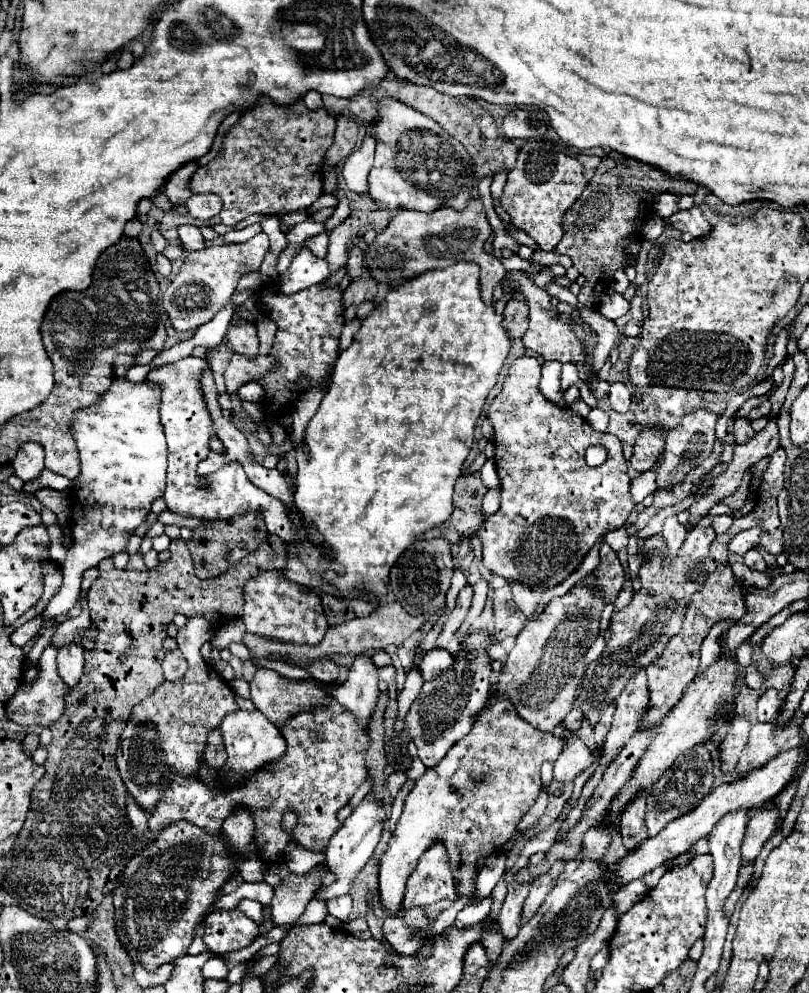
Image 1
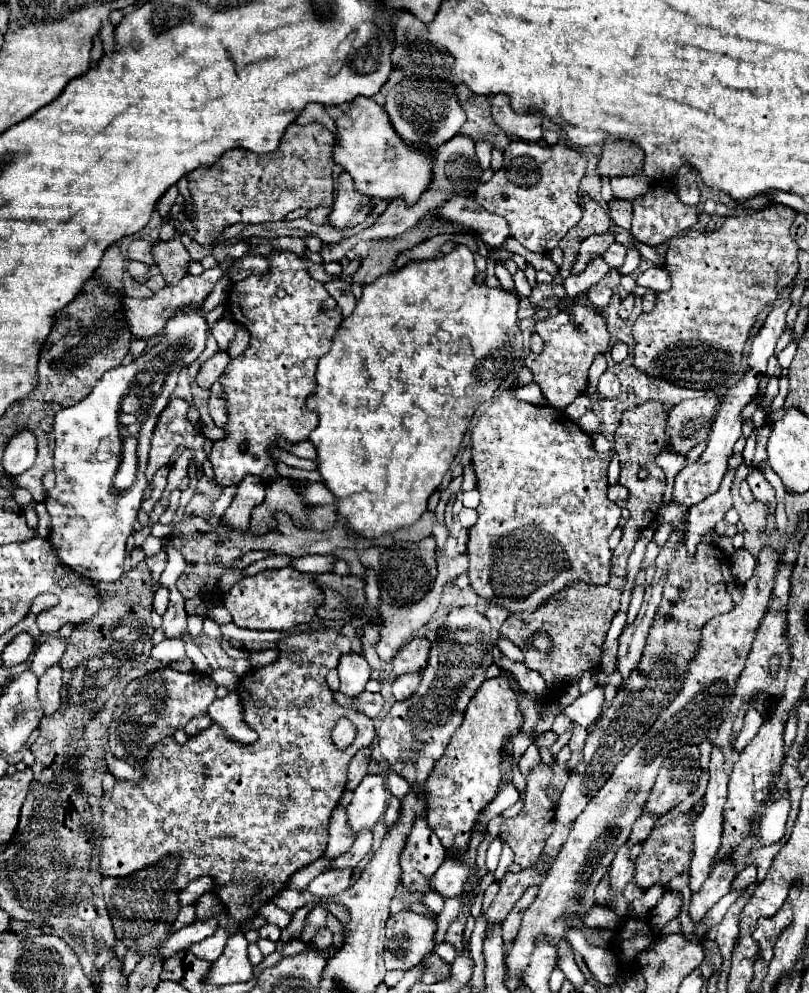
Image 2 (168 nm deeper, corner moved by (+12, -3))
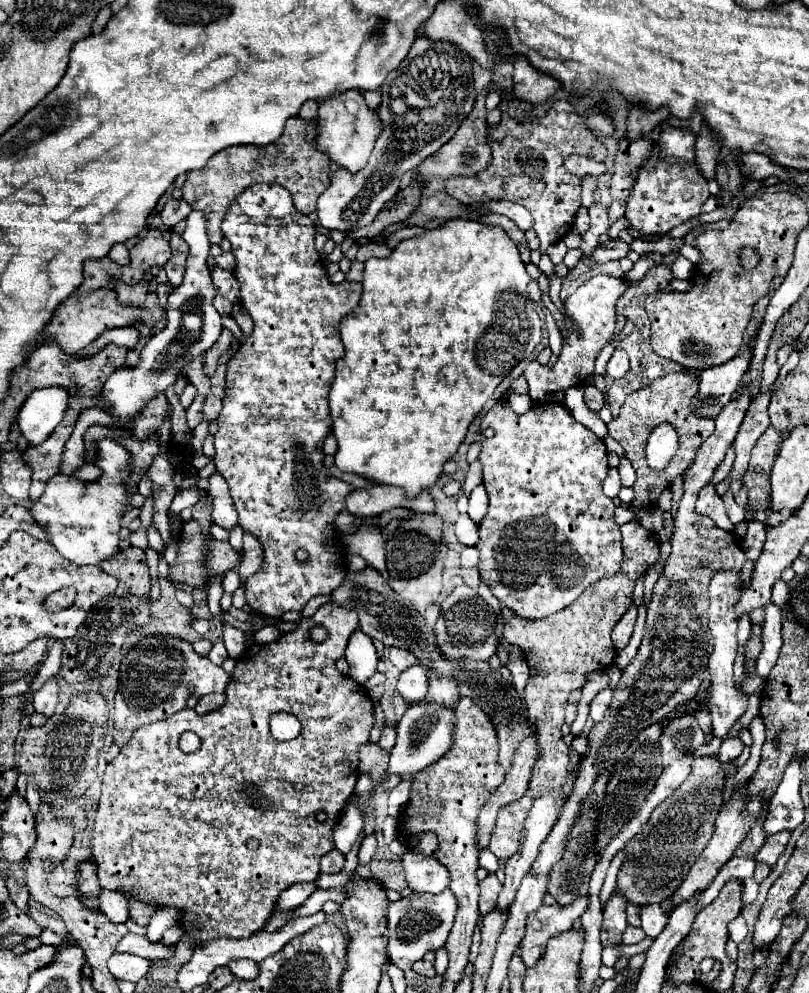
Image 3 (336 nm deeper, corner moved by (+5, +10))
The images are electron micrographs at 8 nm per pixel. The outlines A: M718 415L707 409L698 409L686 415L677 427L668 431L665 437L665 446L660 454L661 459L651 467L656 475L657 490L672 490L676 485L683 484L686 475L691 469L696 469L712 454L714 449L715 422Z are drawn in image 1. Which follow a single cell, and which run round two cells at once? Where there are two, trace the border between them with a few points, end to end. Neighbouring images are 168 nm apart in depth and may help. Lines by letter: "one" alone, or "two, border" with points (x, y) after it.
A: one

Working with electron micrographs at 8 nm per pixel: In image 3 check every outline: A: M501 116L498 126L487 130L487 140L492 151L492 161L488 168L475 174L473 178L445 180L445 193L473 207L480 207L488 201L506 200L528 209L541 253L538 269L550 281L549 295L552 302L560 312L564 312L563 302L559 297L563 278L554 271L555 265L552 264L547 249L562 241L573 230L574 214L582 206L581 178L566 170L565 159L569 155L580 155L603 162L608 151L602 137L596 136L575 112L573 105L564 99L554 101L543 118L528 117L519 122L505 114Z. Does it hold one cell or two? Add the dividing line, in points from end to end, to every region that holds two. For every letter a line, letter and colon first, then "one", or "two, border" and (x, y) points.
A: one

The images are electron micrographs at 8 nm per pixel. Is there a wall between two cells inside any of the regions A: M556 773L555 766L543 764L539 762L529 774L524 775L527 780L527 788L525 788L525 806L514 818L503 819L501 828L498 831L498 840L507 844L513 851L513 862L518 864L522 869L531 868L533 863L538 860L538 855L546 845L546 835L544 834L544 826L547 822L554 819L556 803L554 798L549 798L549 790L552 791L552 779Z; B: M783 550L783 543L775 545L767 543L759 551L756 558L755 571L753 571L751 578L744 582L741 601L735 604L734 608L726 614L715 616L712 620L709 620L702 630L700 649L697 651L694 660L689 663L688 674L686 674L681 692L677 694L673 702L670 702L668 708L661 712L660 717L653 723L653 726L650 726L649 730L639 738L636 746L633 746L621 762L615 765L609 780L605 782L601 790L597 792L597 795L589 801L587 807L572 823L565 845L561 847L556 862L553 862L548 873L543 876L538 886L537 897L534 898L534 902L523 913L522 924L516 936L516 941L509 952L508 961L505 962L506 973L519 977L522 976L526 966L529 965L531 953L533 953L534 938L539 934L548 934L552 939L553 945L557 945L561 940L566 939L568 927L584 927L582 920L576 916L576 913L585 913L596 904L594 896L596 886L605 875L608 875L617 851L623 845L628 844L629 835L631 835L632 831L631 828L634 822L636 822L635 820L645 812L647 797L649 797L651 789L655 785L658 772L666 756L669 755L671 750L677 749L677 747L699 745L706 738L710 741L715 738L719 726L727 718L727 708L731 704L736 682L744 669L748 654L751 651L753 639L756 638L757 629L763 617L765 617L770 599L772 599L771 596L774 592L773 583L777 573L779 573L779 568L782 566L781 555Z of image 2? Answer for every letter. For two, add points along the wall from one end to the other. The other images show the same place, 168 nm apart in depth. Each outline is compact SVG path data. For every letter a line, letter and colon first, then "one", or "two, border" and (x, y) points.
A: one
B: one

